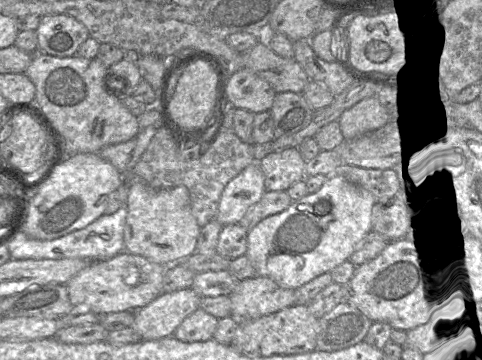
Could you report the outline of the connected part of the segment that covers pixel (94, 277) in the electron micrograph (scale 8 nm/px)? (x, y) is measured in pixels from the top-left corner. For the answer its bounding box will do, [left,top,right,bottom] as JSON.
[66,251,166,314]

